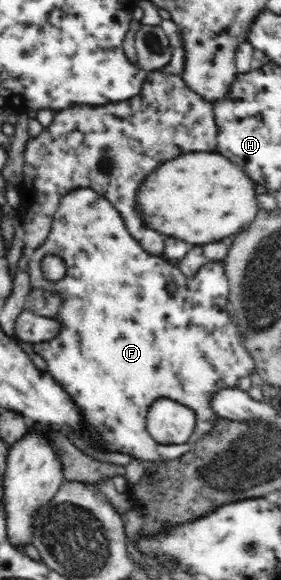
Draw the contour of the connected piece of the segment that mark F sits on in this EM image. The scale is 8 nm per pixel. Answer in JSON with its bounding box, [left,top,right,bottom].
[29,188,255,463]

